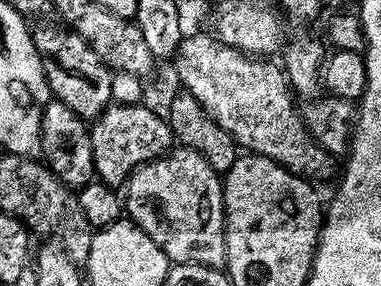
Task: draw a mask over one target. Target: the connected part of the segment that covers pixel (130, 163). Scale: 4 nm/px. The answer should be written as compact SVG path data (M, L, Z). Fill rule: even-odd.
M111 104L106 112L94 118L89 130L94 172L97 180L115 187L125 186L130 174L138 166L162 157L170 152L175 144L174 132L170 129L170 122L153 114L143 104Z

